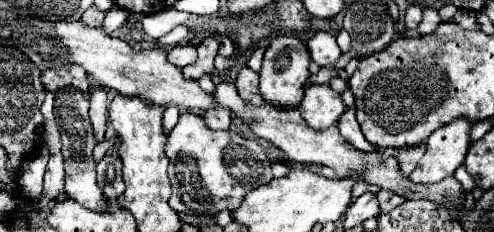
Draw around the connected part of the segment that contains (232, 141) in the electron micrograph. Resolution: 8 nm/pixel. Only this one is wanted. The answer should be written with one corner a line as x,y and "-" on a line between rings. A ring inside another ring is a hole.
185,110
167,136
165,146
173,186
171,208
191,216
213,216
221,210
237,210
249,190
273,180
271,162
263,146
257,146
257,142
245,140
237,132
211,130
201,114

